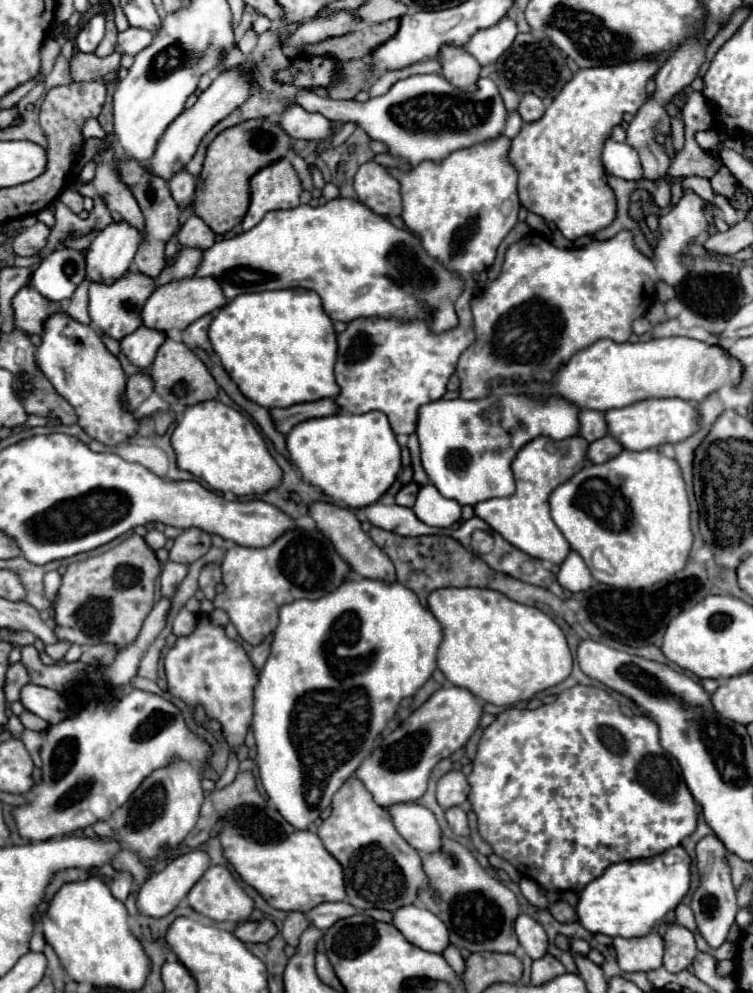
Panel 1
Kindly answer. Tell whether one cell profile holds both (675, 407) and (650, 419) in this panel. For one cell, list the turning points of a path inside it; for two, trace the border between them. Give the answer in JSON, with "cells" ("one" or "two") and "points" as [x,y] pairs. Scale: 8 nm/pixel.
{"cells":"one","points":[[651,409]]}

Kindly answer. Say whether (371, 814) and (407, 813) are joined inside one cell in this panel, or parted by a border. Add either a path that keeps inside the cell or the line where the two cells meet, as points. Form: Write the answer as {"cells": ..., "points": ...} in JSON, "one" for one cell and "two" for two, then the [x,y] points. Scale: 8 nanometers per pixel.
{"cells":"two","points":[[386,807],[386,813],[389,813],[397,832],[420,853]]}

